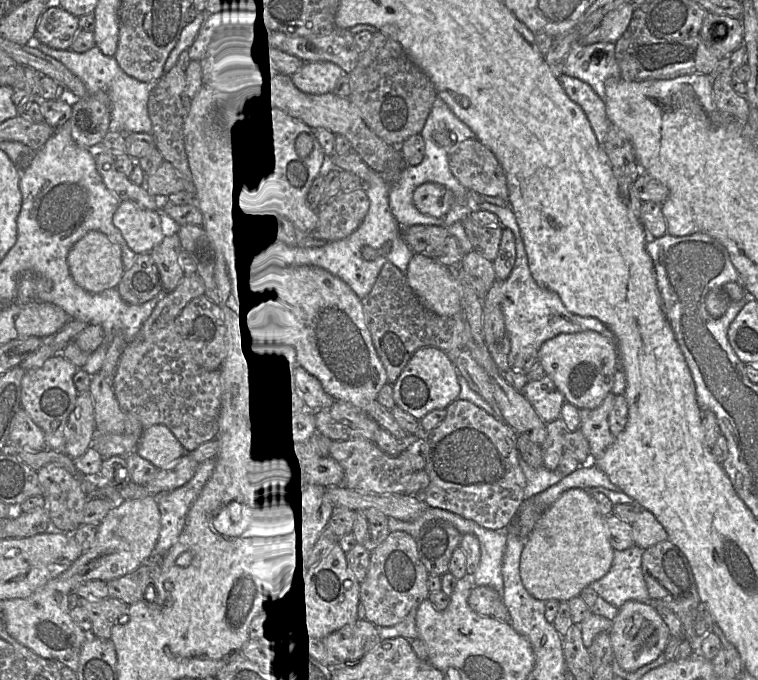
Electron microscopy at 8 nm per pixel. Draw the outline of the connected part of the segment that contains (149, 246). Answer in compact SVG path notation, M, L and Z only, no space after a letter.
M121 201L113 215L113 224L119 229L129 248L136 254L150 253L165 237L161 211L147 210L129 201Z

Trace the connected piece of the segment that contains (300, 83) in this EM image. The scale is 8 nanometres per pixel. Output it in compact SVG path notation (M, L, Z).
M304 62L291 80L300 91L320 95L331 93L342 75L344 71L332 62Z

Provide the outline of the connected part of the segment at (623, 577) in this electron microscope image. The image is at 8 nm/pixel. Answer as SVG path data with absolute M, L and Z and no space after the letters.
M636 545L615 550L610 570L588 587L618 609L628 600L653 606L642 571L643 553Z

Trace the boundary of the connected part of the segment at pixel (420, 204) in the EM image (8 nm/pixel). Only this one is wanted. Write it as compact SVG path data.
M427 182L418 186L413 193L413 203L423 214L444 218L456 202L454 194L441 184Z

